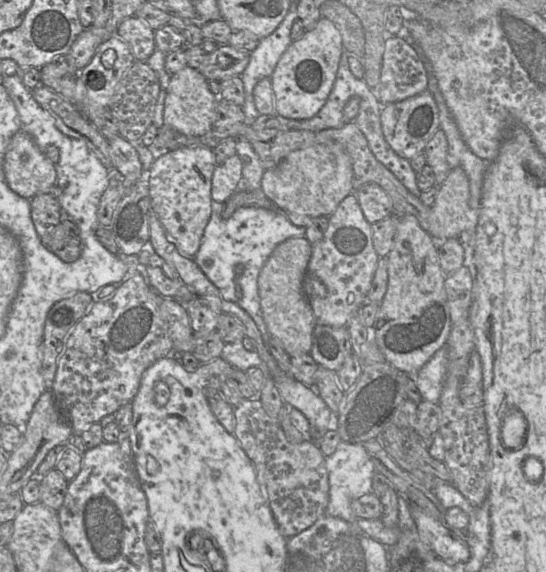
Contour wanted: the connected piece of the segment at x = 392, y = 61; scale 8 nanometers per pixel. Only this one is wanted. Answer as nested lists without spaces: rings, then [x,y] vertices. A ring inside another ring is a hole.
[[[387,36],[380,81],[374,89],[382,106],[427,90],[428,73],[421,56],[404,38]]]

